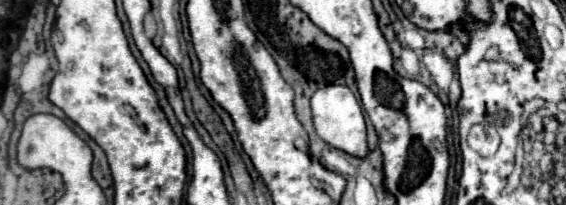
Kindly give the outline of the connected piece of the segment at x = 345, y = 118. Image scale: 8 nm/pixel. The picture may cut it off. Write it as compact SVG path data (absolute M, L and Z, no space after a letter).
M330 84L330 86L318 88L314 92L310 104L312 104L314 128L326 144L330 144L332 148L344 150L352 156L366 156L368 146L366 146L366 124L364 124L362 108L360 108L356 96L352 94L352 90L348 86Z

